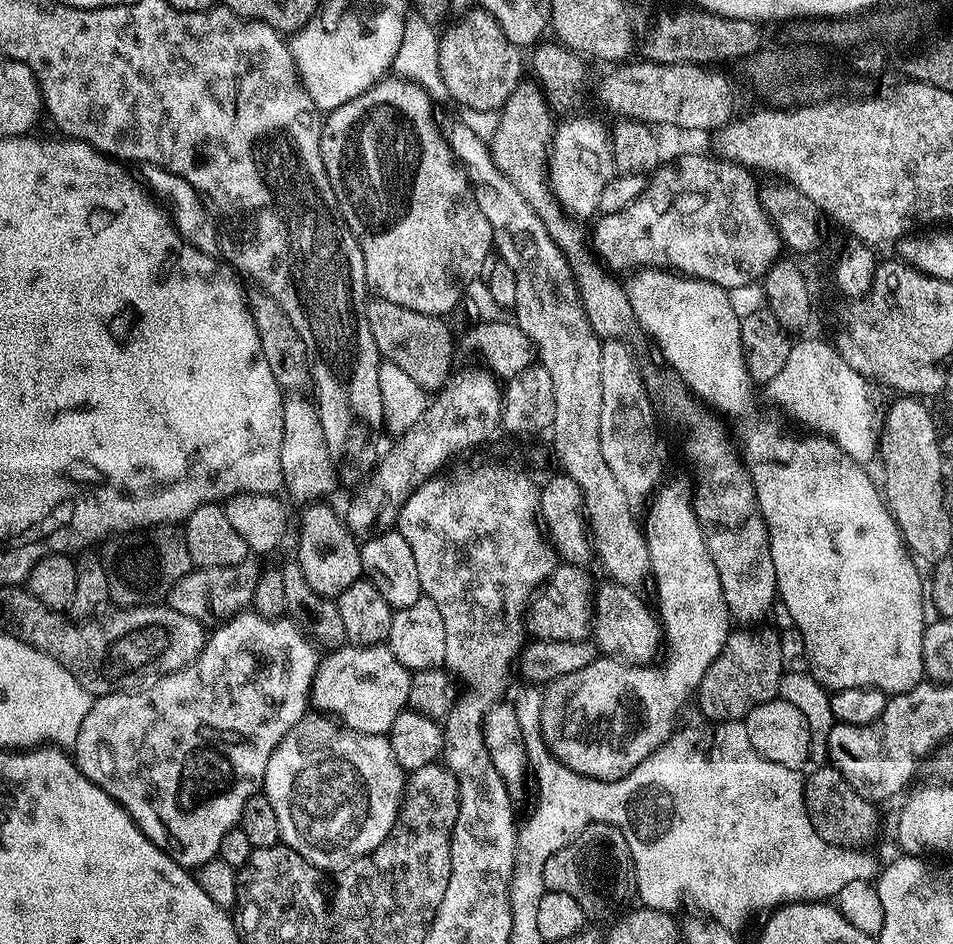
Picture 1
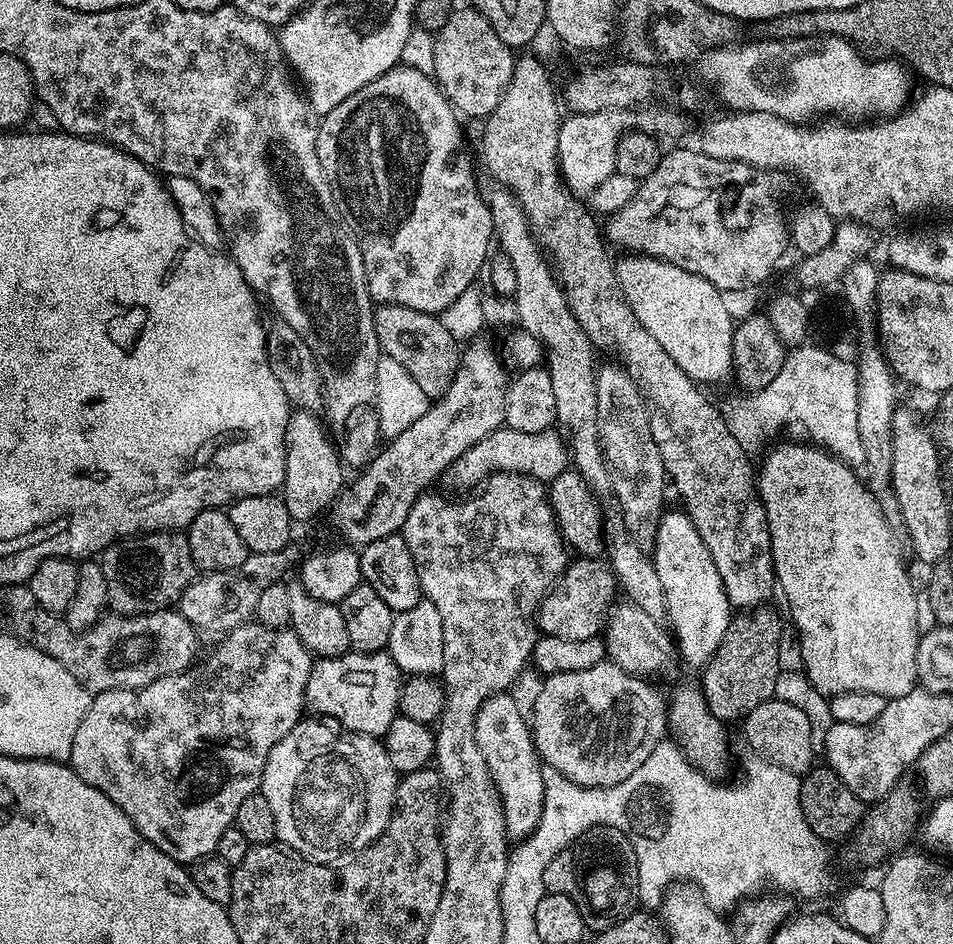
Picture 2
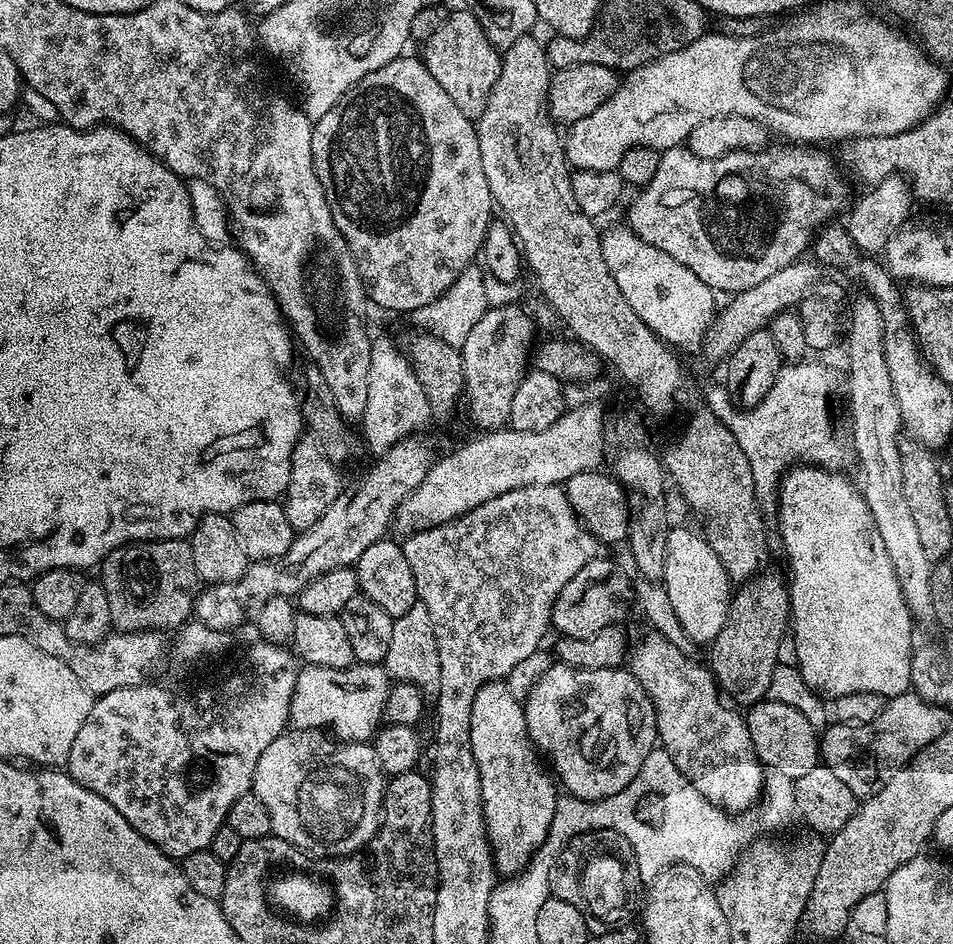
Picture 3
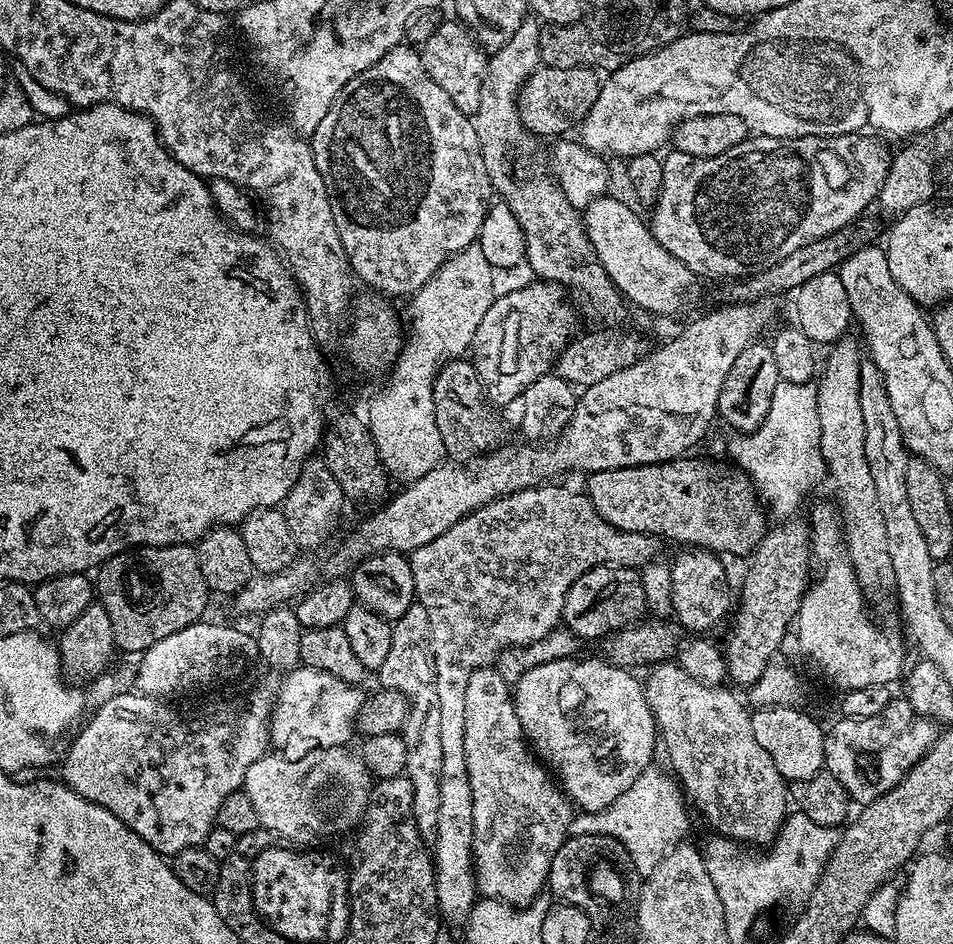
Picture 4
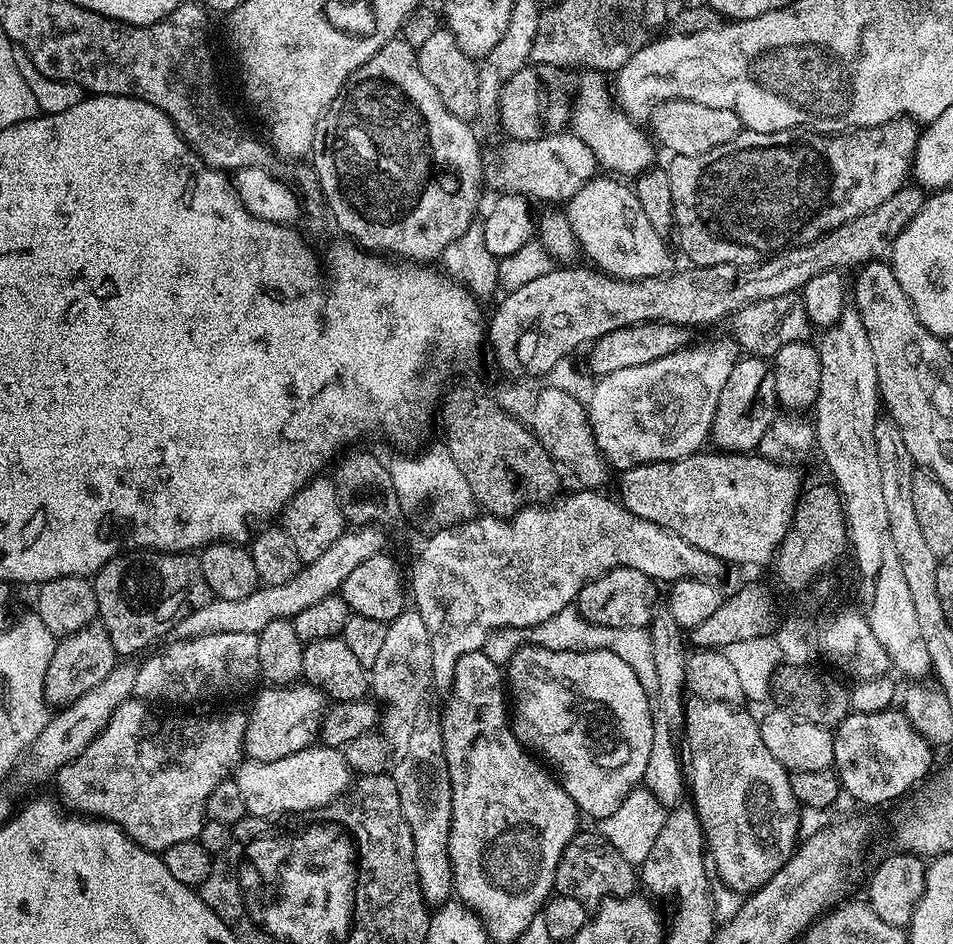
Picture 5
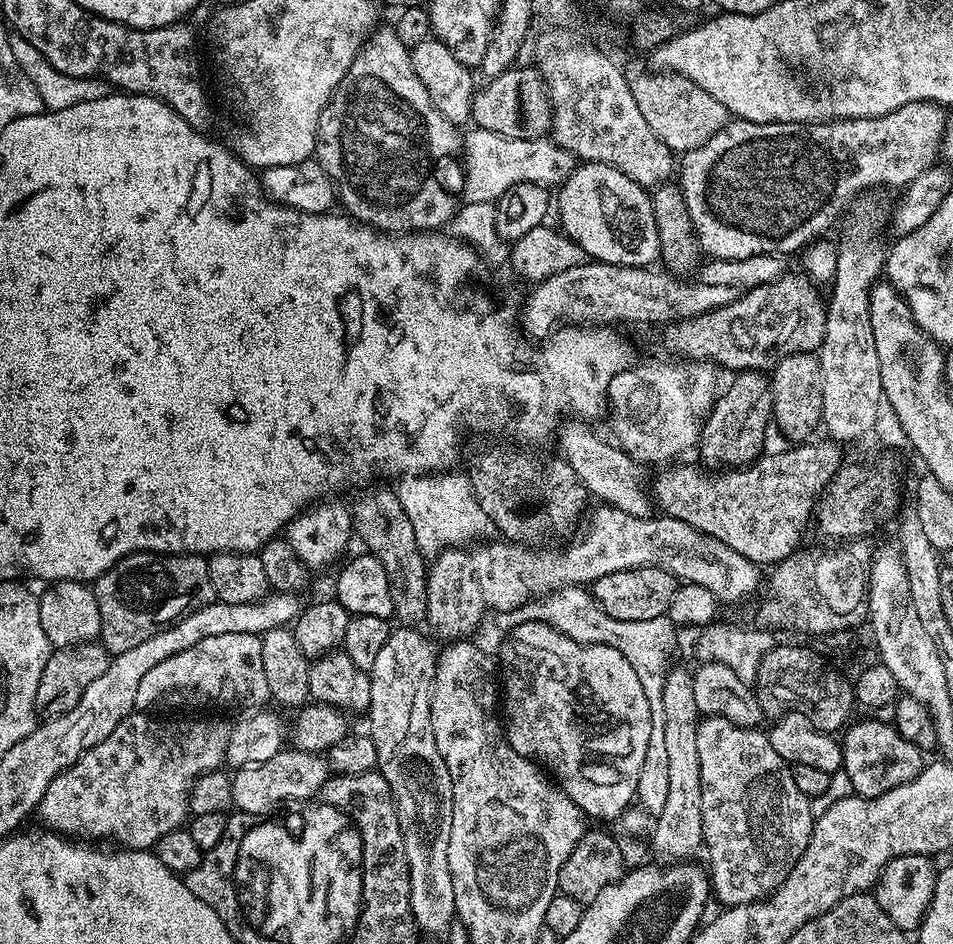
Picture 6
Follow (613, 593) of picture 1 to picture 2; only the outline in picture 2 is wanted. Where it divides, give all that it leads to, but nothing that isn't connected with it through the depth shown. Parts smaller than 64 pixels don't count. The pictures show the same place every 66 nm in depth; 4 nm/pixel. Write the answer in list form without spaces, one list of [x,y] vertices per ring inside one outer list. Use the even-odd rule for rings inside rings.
[[[627,598],[617,599],[609,608],[602,629],[602,639],[607,659],[631,676],[656,678],[652,676],[666,671],[678,660],[678,648],[669,629],[661,621],[650,618],[650,614],[645,614],[640,607],[634,606],[634,602]]]

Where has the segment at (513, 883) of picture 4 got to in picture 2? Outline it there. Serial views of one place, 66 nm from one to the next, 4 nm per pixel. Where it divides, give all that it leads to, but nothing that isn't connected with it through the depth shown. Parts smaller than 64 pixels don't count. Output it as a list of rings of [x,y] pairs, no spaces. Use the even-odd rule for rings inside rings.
[[[510,694],[492,696],[476,715],[478,750],[489,767],[493,786],[500,796],[505,814],[505,830],[513,841],[519,842],[538,826],[544,801],[544,768],[526,717],[518,710]]]

